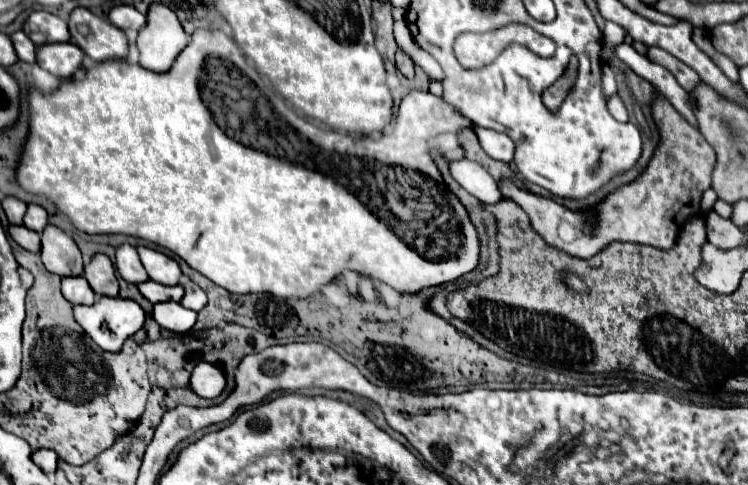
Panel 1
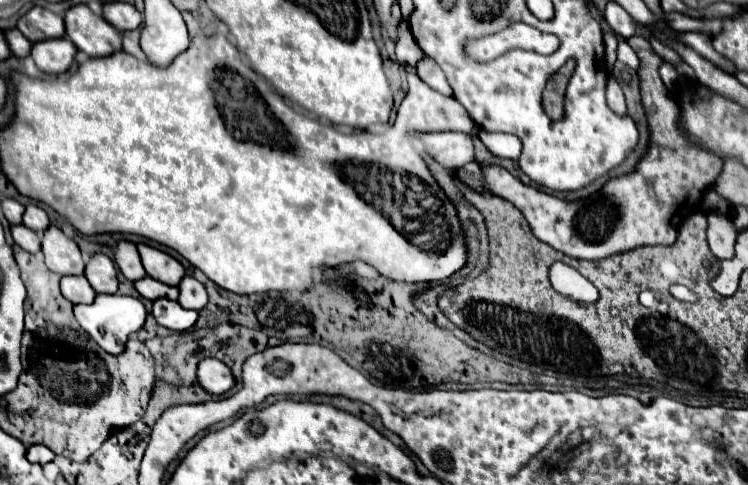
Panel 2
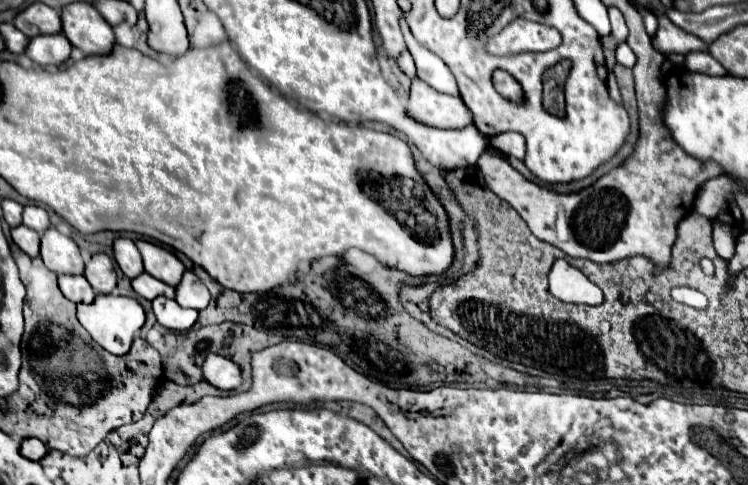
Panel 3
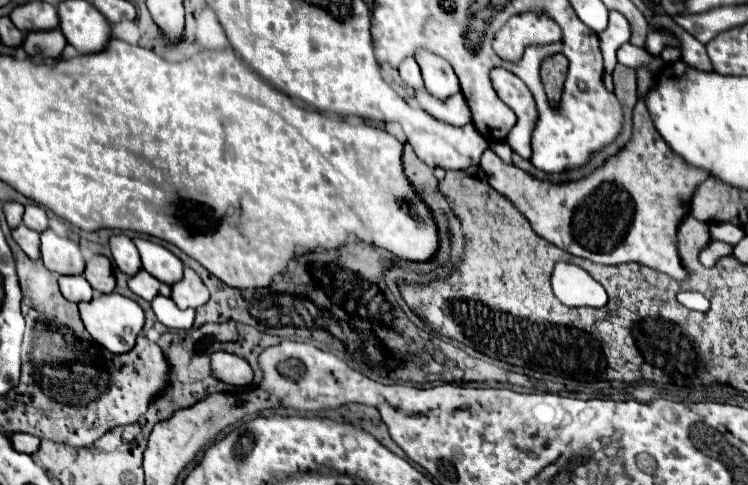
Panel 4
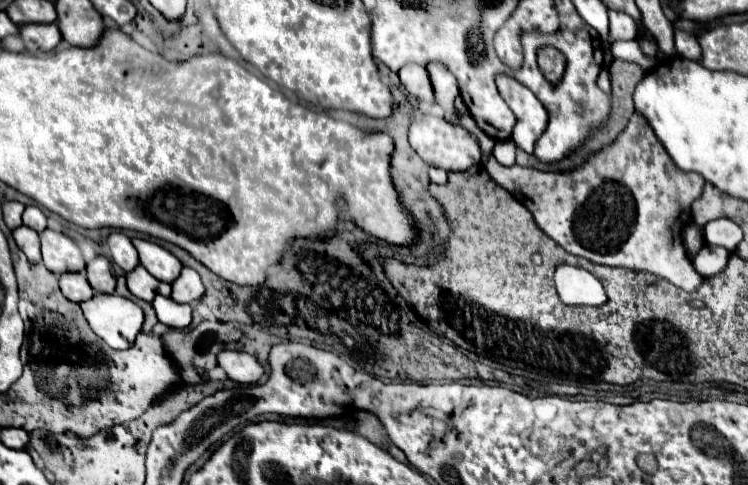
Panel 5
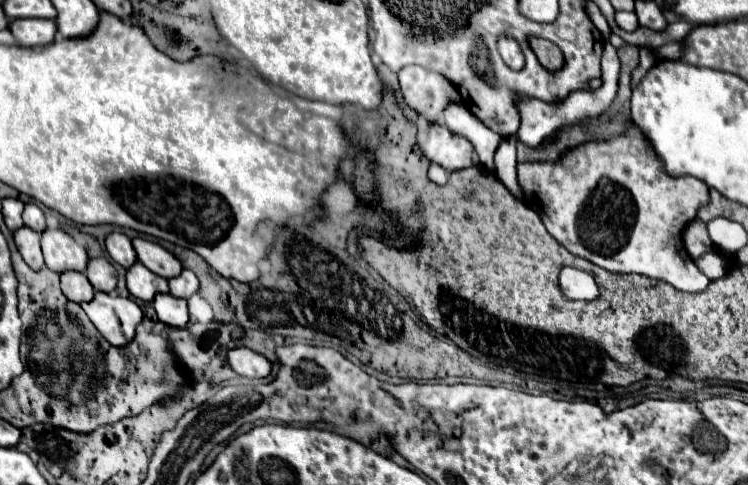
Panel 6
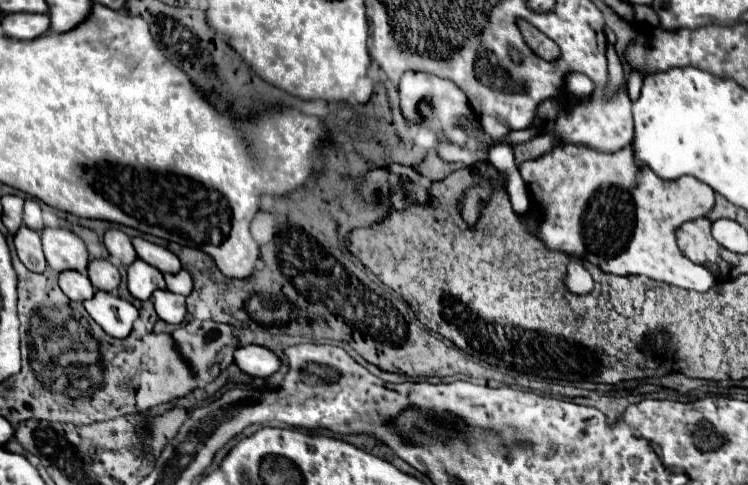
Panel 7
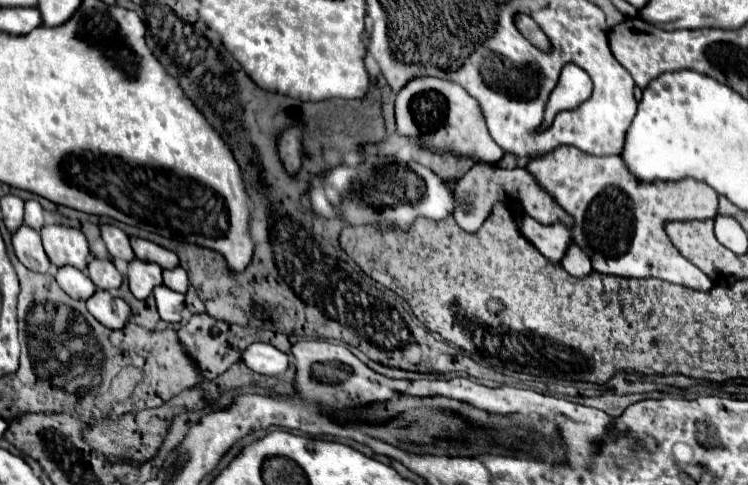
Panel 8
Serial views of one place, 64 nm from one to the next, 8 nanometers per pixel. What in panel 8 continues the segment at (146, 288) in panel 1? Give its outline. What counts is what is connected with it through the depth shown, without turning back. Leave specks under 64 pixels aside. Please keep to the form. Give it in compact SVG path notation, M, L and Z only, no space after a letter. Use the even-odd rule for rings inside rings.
M134 258L128 264L128 282L130 282L130 292L138 300L146 300L152 288L162 284L162 268L158 264L140 262L138 258Z

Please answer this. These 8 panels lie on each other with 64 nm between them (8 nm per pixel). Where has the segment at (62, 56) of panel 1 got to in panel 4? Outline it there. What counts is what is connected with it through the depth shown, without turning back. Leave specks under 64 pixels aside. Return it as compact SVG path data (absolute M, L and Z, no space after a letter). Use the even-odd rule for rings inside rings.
M58 28L28 32L24 36L24 50L28 56L34 56L34 58L44 58L44 60L60 58L64 46L66 46L64 34Z

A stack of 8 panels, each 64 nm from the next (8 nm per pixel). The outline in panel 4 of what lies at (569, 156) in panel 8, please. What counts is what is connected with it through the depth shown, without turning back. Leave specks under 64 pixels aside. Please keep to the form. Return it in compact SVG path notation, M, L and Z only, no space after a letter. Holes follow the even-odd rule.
M638 100L632 118L632 138L626 142L626 146L620 148L614 156L610 156L590 176L580 178L576 182L554 184L550 180L540 180L514 164L504 164L490 148L482 154L480 166L486 172L488 184L492 184L496 192L508 196L520 208L520 212L524 212L534 232L538 232L538 236L544 236L558 248L564 248L574 256L592 260L594 264L612 266L636 262L662 274L668 274L676 282L684 282L688 280L688 270L678 256L676 232L680 222L690 214L690 200L696 188L708 178L708 172L700 172L700 168L688 168L688 164L684 164L678 156L672 156L668 144L664 144L662 136L654 130L654 124L642 100ZM710 242L702 252L700 252L700 264L704 268L714 268L716 262L724 256L730 254L730 246L726 246L724 242Z

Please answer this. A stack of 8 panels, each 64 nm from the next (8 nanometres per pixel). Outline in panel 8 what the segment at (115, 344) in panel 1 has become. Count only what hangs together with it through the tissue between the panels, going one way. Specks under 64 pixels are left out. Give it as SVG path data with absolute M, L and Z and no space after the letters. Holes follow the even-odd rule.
M96 290L94 296L90 296L86 300L86 306L90 310L90 314L104 326L112 328L112 330L118 330L126 324L128 316L130 316L130 306L118 298L118 296L112 296L110 292L106 290Z

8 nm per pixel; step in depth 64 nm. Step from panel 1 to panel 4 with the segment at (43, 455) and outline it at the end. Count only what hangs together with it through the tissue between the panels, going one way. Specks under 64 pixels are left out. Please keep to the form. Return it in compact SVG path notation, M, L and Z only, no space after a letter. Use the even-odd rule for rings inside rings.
M16 432L12 436L8 436L12 442L12 448L16 452L24 452L24 454L34 454L38 450L38 438L24 434L24 432Z

